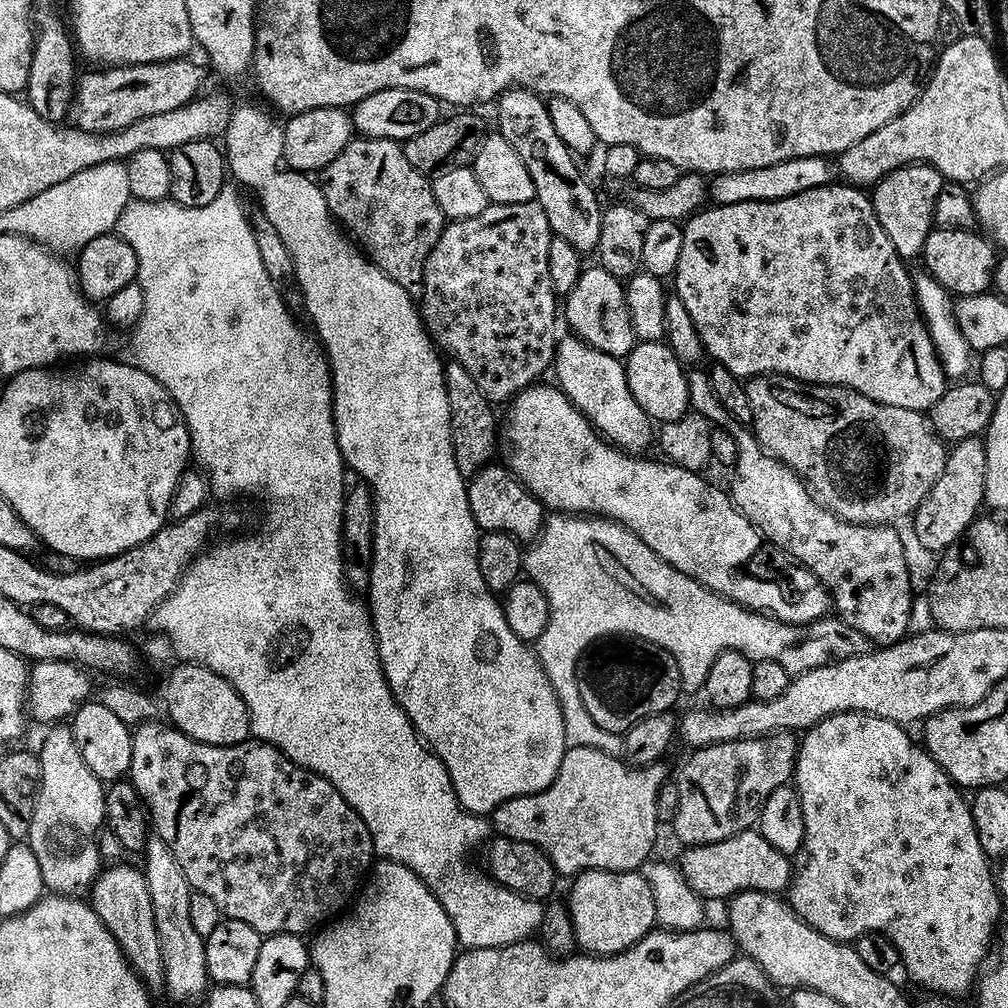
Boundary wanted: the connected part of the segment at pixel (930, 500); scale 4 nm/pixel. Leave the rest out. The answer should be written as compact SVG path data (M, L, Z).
M964 438L948 453L946 470L934 486L932 493L924 500L924 505L916 511L916 540L928 552L944 552L963 541L968 529L981 515L980 507L985 507L986 478L988 477L988 450L980 438Z

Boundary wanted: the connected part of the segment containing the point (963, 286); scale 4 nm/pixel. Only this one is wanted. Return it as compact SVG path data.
M937 227L930 234L924 247L922 264L925 264L927 275L931 276L953 297L977 296L988 292L996 278L998 252L983 235L963 228Z

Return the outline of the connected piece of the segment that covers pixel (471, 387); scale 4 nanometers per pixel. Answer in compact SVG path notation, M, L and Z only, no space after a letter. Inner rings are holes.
M452 362L445 367L446 390L452 407L452 445L458 462L458 470L466 478L477 476L483 468L493 463L492 455L498 452L497 409L478 390L478 382L461 364Z

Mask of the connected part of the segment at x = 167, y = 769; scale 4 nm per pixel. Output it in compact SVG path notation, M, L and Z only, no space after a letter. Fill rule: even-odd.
M144 723L135 729L132 737L130 783L140 792L140 797L144 799L150 813L155 833L159 839L166 842L174 858L178 858L178 866L182 866L192 889L206 894L206 898L214 898L214 902L227 919L246 922L246 926L254 926L254 930L258 930L265 938L279 935L304 938L307 937L307 932L315 933L337 919L361 891L366 877L373 871L376 856L376 847L366 822L362 822L362 818L348 805L346 798L342 798L342 794L338 794L338 790L333 784L326 782L326 778L315 776L313 772L308 772L305 768L299 768L290 757L282 755L272 744L247 742L231 745L229 748L199 744L175 726L160 723Z

